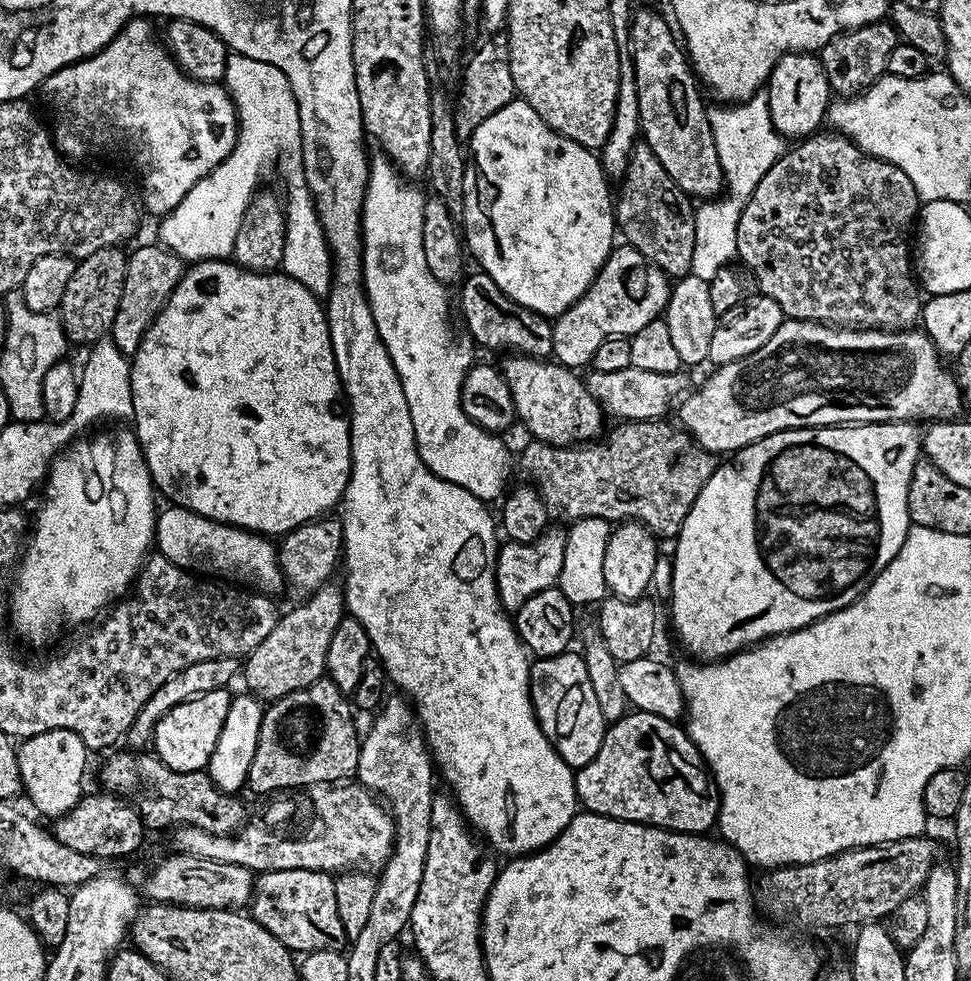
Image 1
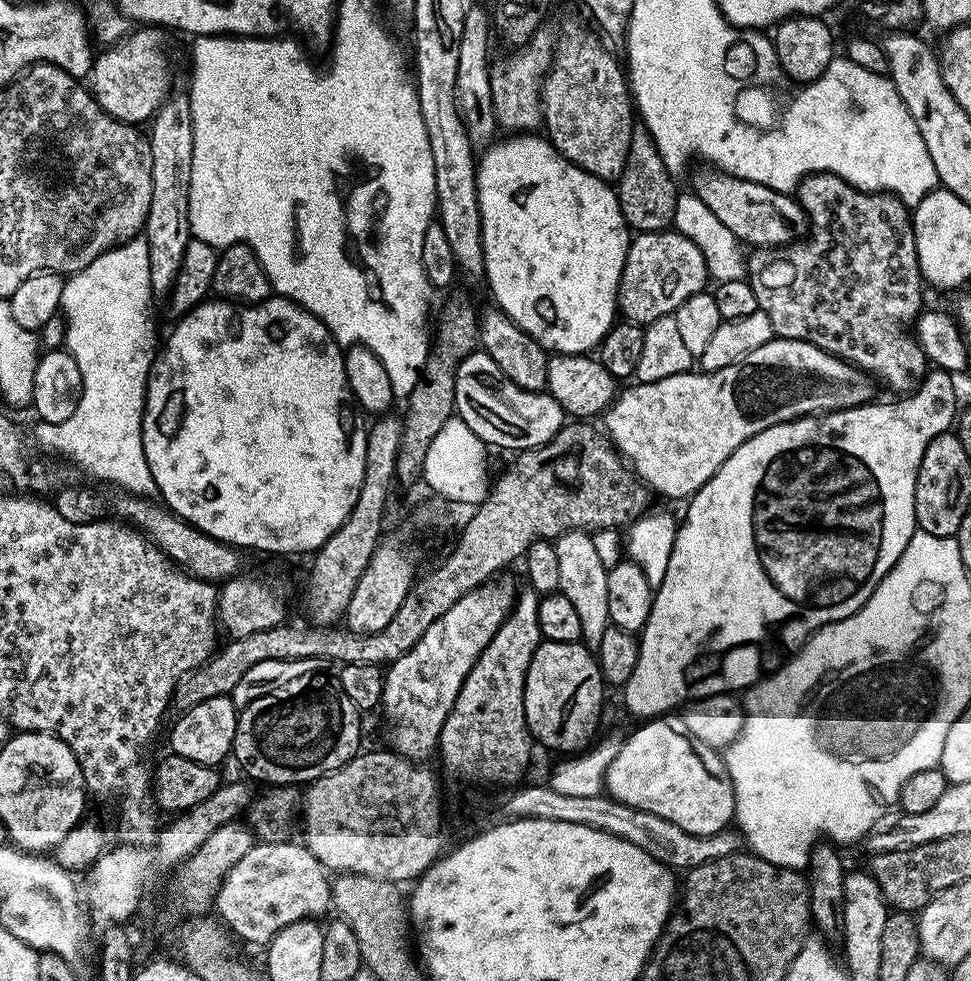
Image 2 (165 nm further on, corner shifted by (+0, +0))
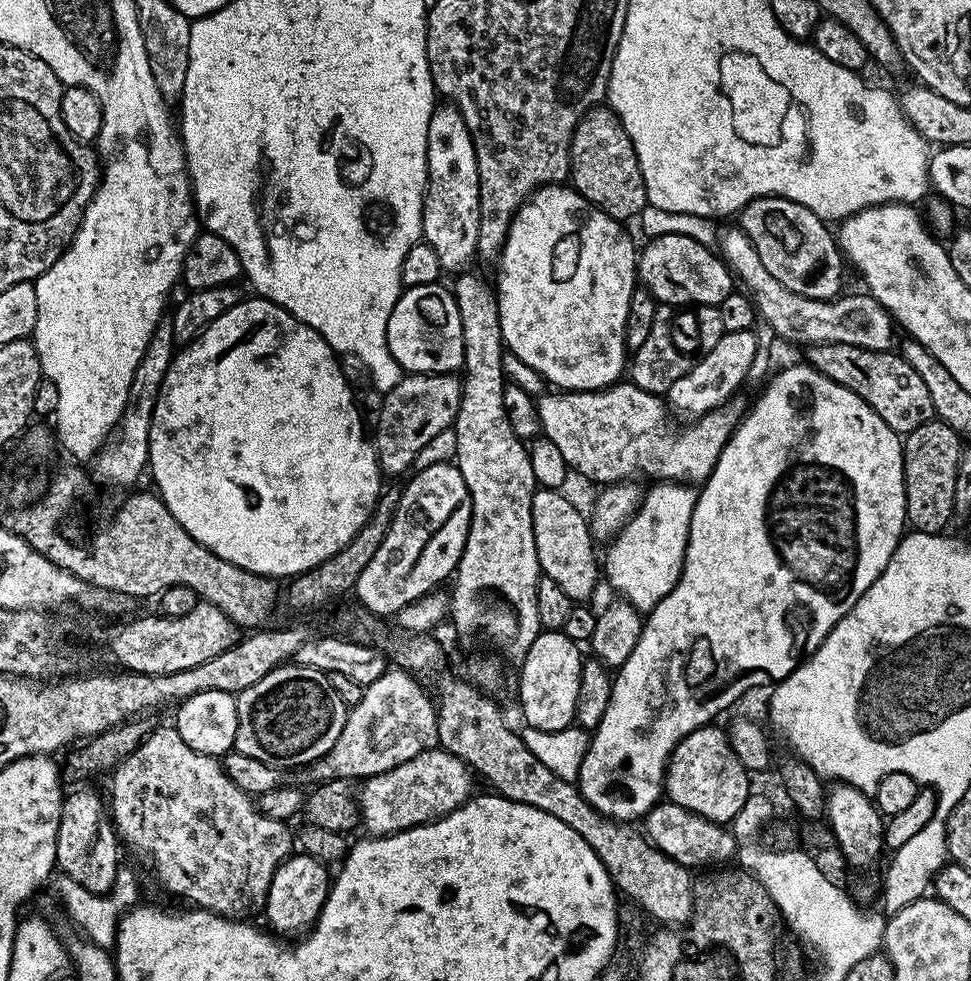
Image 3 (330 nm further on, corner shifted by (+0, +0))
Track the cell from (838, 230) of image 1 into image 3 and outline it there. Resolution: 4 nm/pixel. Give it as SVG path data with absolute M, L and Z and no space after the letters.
M814 344L807 349L807 352L807 363L811 364L814 370L838 382L838 386L846 386L846 390L854 390L854 394L858 394L858 398L862 398L862 402L866 402L870 410L874 410L874 414L878 414L878 418L882 418L882 422L890 426L890 430L907 434L918 430L918 426L933 419L932 402L925 383L915 373L913 366L910 366L909 362L904 361L895 351L875 352L869 348L851 348L845 344Z

